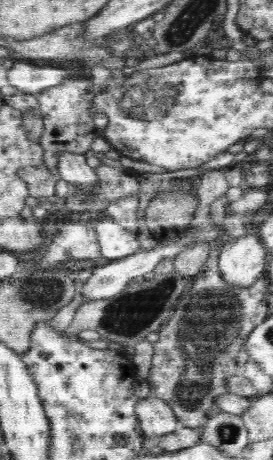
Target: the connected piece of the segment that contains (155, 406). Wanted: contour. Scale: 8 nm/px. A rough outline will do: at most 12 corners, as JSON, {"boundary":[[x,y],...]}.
{"boundary":[[153,394],[138,400],[144,439],[181,427],[167,401]]}

